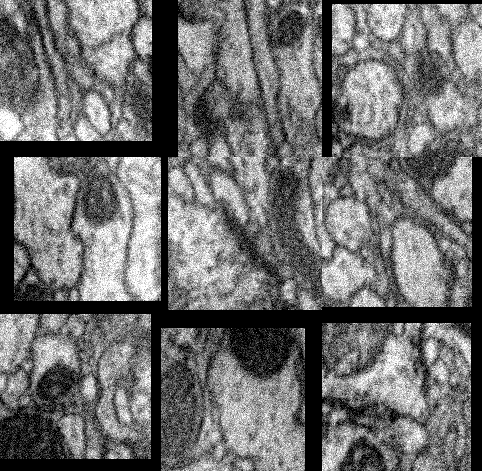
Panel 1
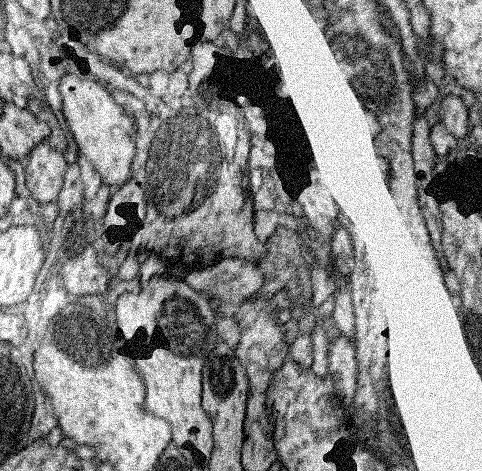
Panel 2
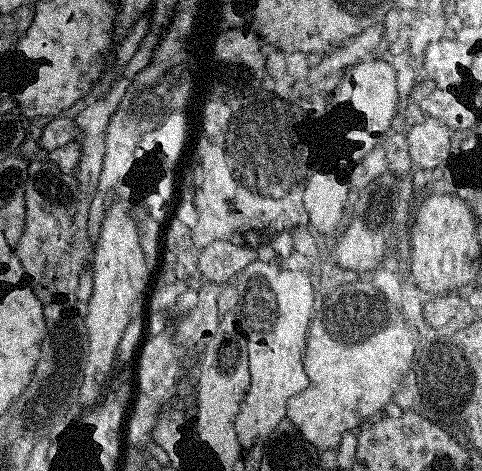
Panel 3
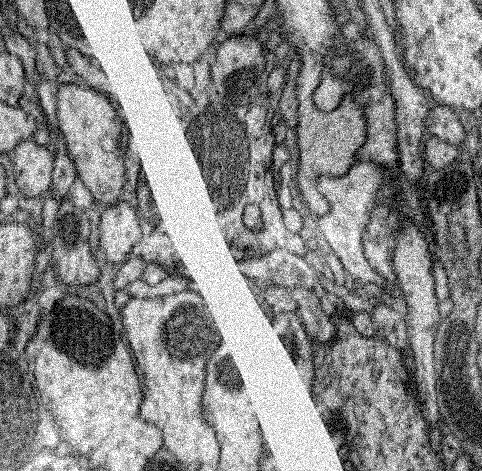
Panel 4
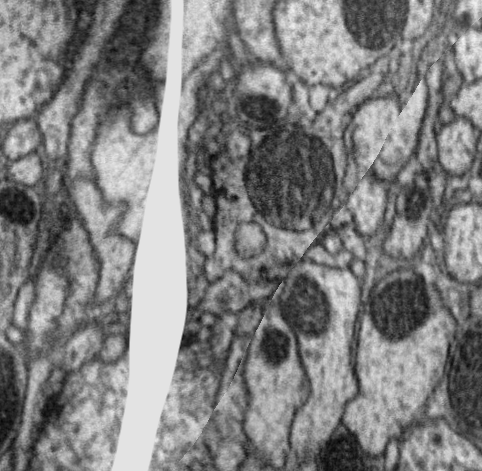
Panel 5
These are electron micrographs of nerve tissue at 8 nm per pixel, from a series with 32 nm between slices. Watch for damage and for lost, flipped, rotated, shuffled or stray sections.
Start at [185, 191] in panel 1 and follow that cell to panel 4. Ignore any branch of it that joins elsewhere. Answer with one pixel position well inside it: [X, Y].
[363, 322]

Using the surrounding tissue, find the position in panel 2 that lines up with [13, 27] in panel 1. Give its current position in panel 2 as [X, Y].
[368, 40]

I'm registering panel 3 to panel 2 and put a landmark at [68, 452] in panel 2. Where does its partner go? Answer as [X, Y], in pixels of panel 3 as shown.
[383, 425]

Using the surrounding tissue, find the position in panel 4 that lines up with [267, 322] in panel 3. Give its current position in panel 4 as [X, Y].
[179, 346]

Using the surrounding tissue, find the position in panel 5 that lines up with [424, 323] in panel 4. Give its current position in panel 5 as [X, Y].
[38, 350]

